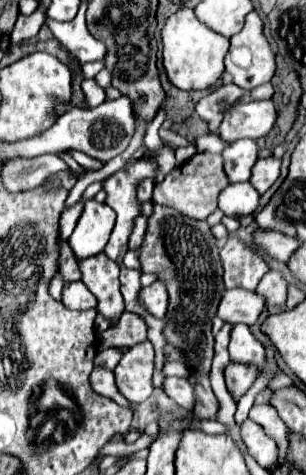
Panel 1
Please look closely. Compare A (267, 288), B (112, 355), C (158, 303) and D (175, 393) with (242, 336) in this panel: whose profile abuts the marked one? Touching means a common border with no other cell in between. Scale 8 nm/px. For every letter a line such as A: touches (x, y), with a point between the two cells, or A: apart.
A: apart
B: apart
C: apart
D: apart

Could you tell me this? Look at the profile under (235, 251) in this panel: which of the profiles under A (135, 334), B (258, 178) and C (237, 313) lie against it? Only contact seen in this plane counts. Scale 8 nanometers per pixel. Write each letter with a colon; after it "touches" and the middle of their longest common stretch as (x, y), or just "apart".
A: apart
B: apart
C: touches (240, 288)

